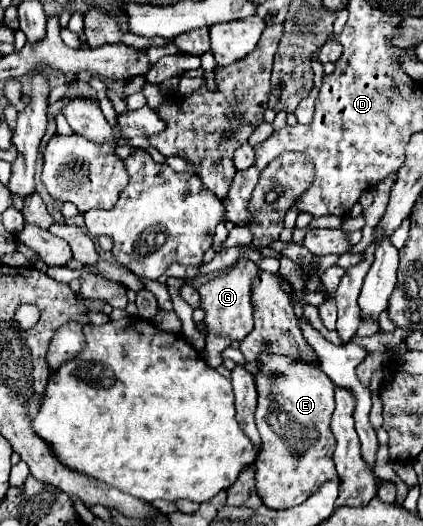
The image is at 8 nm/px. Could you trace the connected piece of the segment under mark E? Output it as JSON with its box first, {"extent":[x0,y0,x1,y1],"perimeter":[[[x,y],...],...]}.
{"extent":[255,355,335,509],"perimeter":[[[263,355],[259,363],[261,373],[255,375],[259,393],[255,419],[261,433],[261,451],[255,461],[257,495],[269,509],[291,509],[311,497],[323,483],[335,479],[335,437],[329,427],[335,389],[319,367],[275,359],[275,355]]]}

